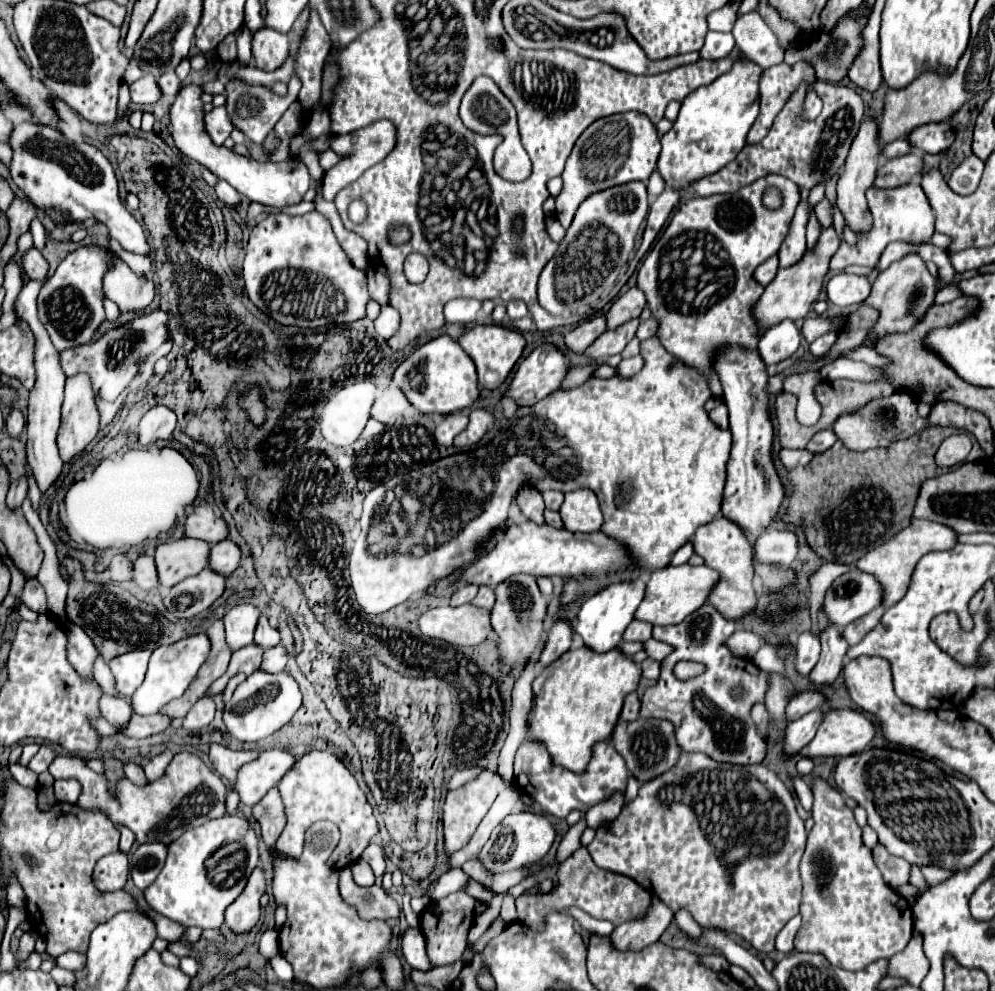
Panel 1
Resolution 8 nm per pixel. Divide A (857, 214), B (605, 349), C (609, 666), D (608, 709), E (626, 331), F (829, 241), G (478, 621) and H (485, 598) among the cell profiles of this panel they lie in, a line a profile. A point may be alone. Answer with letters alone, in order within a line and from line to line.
A
B E
C D
F
G
H

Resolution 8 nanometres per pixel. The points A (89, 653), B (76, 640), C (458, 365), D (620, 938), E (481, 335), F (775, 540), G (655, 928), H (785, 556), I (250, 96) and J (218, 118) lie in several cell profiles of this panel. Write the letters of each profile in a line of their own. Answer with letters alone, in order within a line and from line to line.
A B
C
D G
E
F H
I
J

